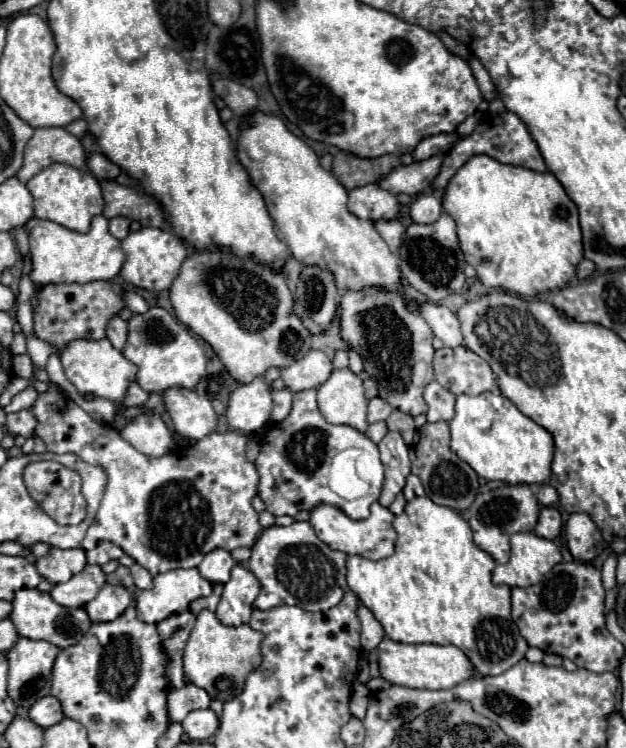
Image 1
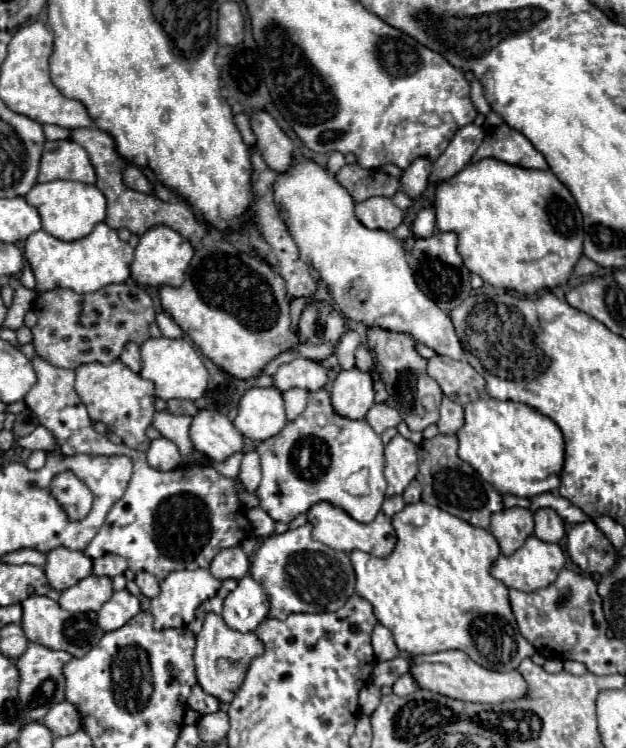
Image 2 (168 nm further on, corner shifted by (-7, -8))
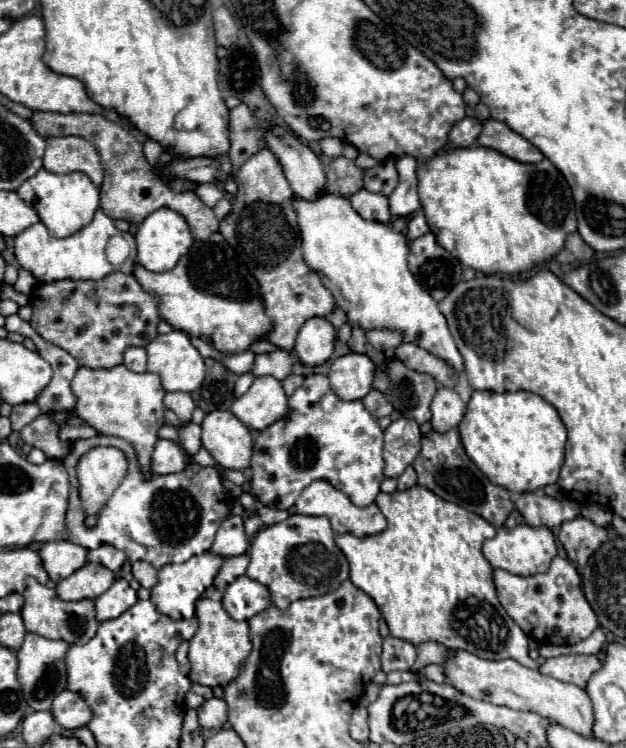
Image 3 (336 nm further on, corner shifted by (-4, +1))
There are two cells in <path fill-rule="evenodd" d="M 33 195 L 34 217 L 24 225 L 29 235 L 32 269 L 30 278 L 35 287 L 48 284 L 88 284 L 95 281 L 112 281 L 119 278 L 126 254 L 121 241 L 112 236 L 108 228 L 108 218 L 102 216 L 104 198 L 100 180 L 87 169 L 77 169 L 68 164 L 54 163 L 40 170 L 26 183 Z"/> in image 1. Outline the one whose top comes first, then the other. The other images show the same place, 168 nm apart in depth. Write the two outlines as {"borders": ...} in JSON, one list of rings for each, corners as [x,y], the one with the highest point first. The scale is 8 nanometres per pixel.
{"borders":[[[[54,163],[40,170],[26,183],[33,195],[34,217],[57,222],[74,232],[87,233],[95,216],[102,215],[104,198],[100,180],[87,169],[77,169],[68,164]]],[[[95,216],[87,233],[74,232],[57,222],[36,217],[30,218],[24,227],[29,235],[29,254],[33,260],[30,278],[35,287],[48,284],[88,284],[95,281],[115,282],[119,278],[126,254],[121,241],[109,232],[108,218],[105,216]]]]}

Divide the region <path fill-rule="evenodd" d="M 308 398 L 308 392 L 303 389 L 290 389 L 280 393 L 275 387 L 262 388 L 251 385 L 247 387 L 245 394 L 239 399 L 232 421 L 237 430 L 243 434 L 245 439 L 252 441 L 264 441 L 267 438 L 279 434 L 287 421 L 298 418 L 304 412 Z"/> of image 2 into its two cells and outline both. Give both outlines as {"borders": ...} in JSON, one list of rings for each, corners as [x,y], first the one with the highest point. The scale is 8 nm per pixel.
{"borders":[[[[251,385],[239,399],[232,421],[245,439],[264,441],[279,434],[287,422],[282,393],[275,387]]],[[[290,389],[282,393],[282,397],[285,402],[285,413],[287,421],[298,418],[302,412],[304,412],[308,392],[303,389]]]]}

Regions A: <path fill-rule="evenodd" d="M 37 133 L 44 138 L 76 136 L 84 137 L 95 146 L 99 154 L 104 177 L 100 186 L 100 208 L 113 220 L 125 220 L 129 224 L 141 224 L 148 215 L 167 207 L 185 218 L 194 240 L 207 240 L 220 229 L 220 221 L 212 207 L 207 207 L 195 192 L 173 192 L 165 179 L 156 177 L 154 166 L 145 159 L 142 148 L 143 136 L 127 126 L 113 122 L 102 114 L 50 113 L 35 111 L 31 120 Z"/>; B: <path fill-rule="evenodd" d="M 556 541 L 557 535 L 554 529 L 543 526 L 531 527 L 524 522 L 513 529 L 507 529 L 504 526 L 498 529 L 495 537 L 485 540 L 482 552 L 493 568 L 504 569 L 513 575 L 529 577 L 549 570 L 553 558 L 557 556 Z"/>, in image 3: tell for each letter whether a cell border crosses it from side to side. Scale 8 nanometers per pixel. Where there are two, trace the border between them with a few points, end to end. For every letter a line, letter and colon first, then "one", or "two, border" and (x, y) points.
A: one
B: one

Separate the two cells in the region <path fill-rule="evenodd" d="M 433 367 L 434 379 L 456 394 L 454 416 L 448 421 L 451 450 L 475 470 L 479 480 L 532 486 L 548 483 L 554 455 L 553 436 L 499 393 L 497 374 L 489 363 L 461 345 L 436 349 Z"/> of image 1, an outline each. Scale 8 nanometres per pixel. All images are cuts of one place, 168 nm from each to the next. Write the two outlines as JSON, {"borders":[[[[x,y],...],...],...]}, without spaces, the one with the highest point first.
{"borders":[[[[466,345],[436,349],[433,367],[434,379],[456,396],[499,392],[497,374],[493,373],[489,363]]],[[[483,392],[482,394],[478,395],[467,395],[467,394],[460,394],[459,396],[456,396],[456,404],[454,406],[454,416],[451,419],[451,421],[448,421],[448,426],[450,428],[450,447],[451,450],[454,452],[455,455],[459,457],[460,460],[463,460],[463,462],[467,462],[473,470],[475,470],[475,473],[478,474],[479,480],[484,482],[485,480],[499,480],[493,483],[499,483],[499,484],[529,484],[532,486],[536,485],[543,485],[545,483],[548,483],[548,480],[550,480],[551,475],[551,463],[553,460],[554,455],[554,440],[553,436],[551,436],[551,433],[548,432],[548,430],[545,430],[542,426],[539,426],[536,422],[533,422],[531,418],[528,418],[528,416],[525,416],[525,414],[521,413],[521,411],[518,410],[517,406],[511,402],[511,400],[507,399],[503,394],[493,393],[493,392]]]]}

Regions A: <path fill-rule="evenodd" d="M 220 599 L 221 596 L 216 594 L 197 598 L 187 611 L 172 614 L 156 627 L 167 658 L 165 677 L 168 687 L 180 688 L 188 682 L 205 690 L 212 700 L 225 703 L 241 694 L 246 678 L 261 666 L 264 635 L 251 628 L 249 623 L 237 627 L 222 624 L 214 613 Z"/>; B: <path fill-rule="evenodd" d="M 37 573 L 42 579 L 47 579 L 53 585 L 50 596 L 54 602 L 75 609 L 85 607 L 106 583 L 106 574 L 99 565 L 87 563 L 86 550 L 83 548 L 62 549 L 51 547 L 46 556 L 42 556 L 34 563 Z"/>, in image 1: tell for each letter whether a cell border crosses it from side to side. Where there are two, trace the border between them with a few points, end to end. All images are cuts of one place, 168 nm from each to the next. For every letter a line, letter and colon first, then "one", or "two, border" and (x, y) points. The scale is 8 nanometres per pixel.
A: two, border (213, 612), (204, 609), (196, 617), (186, 640), (182, 654), (182, 664), (187, 681)
B: two, border (88, 563), (66, 581), (53, 585)

